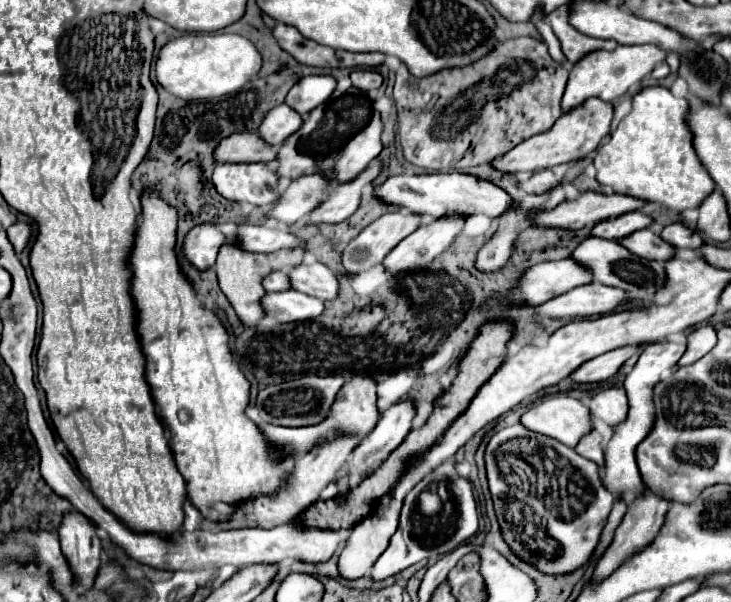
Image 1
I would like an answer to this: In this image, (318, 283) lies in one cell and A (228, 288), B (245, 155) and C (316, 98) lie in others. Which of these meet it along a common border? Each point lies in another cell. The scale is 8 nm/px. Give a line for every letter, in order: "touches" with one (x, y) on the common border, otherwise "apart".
A: touches (294, 267)
B: apart
C: apart

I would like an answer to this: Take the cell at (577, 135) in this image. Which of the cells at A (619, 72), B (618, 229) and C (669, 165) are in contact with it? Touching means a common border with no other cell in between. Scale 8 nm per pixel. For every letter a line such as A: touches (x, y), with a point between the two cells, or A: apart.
A: touches (588, 99)
B: apart
C: touches (601, 143)

